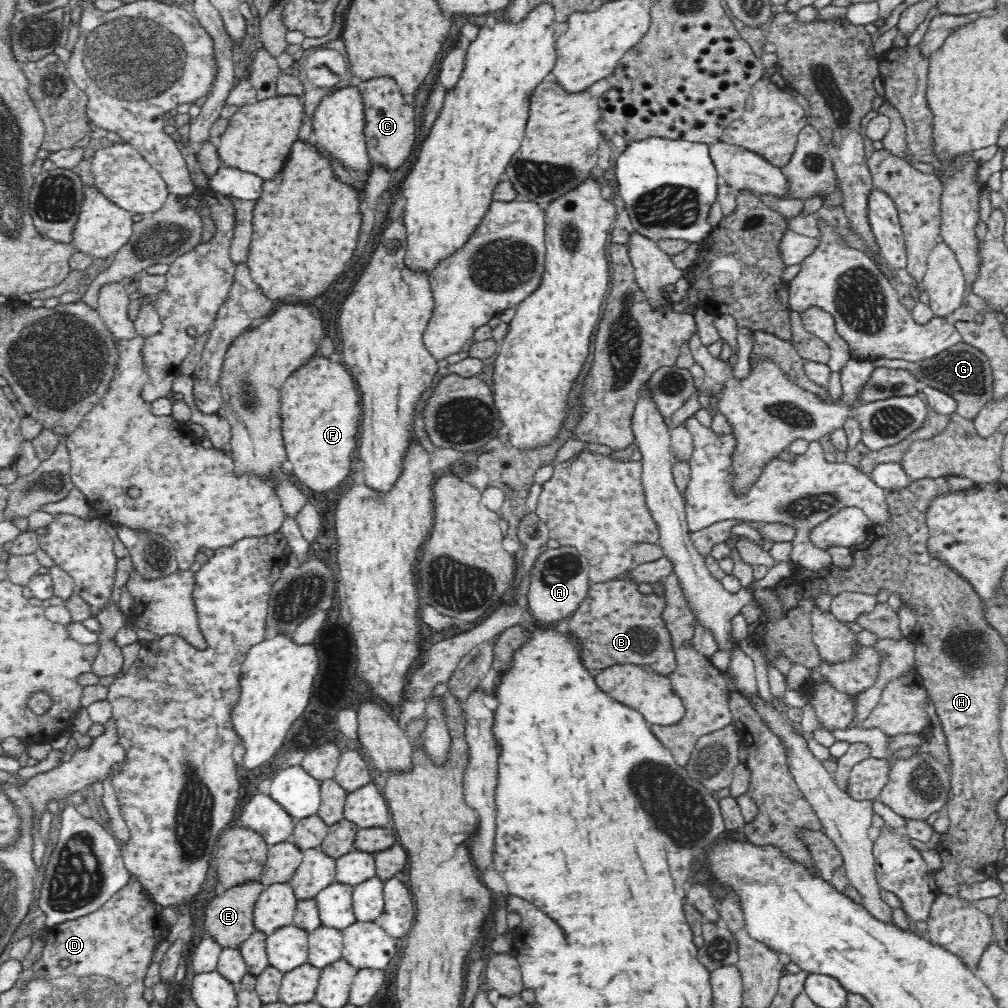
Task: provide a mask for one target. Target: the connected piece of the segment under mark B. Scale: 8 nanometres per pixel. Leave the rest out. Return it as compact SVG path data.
M625 576L590 586L587 600L568 622L568 637L579 647L580 664L588 671L601 671L618 663L648 665L666 676L676 670L673 638L663 616L666 596L642 594L637 586Z

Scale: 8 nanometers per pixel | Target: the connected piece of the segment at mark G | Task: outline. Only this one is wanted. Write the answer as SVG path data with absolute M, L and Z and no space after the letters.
M964 342L951 346L938 357L926 359L922 362L908 362L907 360L892 360L888 368L904 368L914 374L922 386L928 385L954 397L957 402L957 414L966 420L973 420L980 414L980 410L991 401L992 369L986 355L980 350Z

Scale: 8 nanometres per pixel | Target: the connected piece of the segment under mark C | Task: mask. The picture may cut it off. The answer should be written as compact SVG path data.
M374 78L363 82L355 81L365 109L365 138L372 167L398 170L414 152L416 144L416 116L414 108L405 102L402 92L392 78Z

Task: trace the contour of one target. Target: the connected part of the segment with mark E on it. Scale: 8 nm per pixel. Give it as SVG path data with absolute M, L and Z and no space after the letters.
M259 881L248 882L242 886L224 891L223 895L216 895L205 909L204 926L210 938L223 950L239 950L242 942L246 942L256 931L253 925L253 908L259 894L265 889Z

